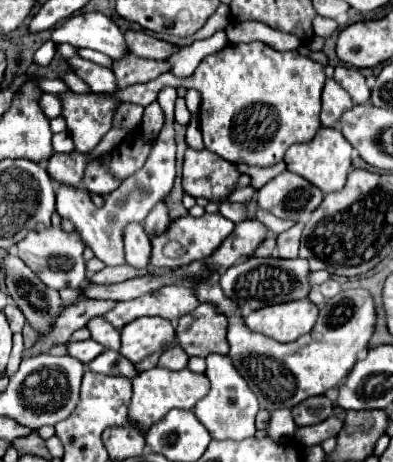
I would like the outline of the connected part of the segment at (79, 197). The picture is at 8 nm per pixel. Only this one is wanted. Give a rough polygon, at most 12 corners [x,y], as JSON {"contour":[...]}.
{"contour":[[174,101],[146,165],[96,207],[60,185],[56,211],[104,265],[126,265],[122,231],[142,223],[174,185]]}

